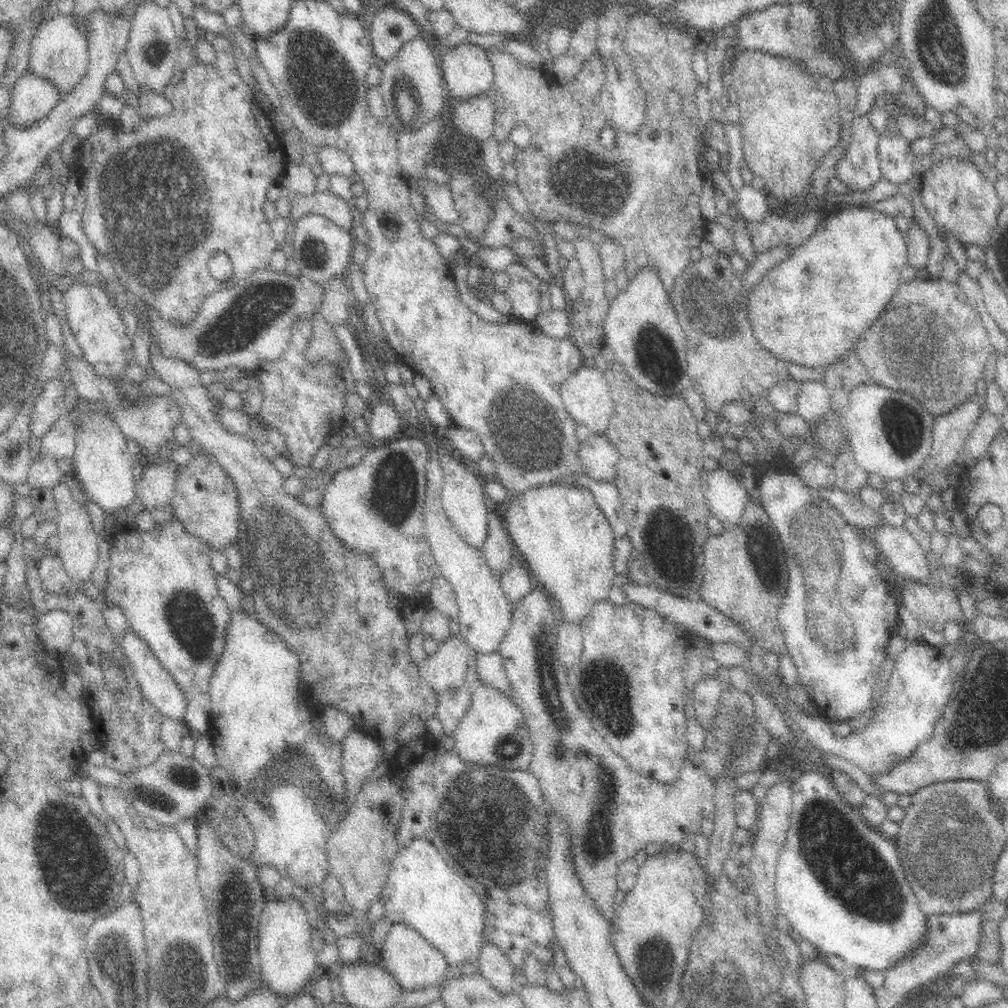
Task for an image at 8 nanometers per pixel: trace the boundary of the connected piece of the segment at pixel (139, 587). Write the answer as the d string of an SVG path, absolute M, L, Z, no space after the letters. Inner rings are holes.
M175 516L170 523L157 526L154 525L147 531L140 530L138 528L118 529L111 535L111 547L110 547L110 562L111 567L108 573L108 580L105 586L107 590L107 602L109 607L118 606L124 615L126 616L129 628L138 634L146 642L146 645L150 648L150 651L154 653L156 659L162 665L162 668L168 672L168 675L178 684L180 691L186 697L186 710L184 710L184 723L190 728L193 734L206 735L209 732L209 726L211 723L211 698L209 694L210 682L212 682L212 676L214 676L215 666L218 660L224 656L224 650L226 650L226 634L229 634L228 630L230 624L232 624L232 612L227 608L224 597L220 594L217 574L211 565L211 548L206 543L200 541L200 539L192 536L184 527L183 524Z

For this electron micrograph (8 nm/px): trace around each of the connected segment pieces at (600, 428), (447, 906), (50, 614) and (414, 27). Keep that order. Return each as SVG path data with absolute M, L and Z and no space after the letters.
M585 364L580 367L574 374L571 374L561 386L561 399L566 406L566 412L575 424L582 424L592 435L604 435L609 426L610 418L613 413L613 401L606 382L606 377L596 366L587 367Z
M412 839L407 847L400 846L398 854L391 862L381 900L386 907L386 919L393 921L394 925L408 925L419 932L428 944L444 955L448 966L478 967L484 943L488 942L485 937L488 909L484 905L483 898L462 876L458 876L458 872L440 856L438 849L432 846L432 843L426 839Z
M48 611L37 621L37 636L46 651L63 656L69 653L73 628L73 619L67 612Z
M392 2L375 14L367 29L373 46L373 54L379 64L387 63L396 58L402 45L422 34L415 19Z

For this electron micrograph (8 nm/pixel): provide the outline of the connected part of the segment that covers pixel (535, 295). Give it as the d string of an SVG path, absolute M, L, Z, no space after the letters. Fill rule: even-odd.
M520 263L508 265L505 272L510 275L510 288L505 292L513 306L510 315L515 319L533 321L540 310L541 281Z

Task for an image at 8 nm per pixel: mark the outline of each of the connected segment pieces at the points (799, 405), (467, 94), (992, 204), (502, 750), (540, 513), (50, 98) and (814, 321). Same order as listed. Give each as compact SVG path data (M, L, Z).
M804 381L796 396L796 414L807 423L818 420L831 404L830 391L824 381Z
M458 36L452 46L438 50L437 56L450 103L486 93L492 82L492 65L488 61L487 49Z
M948 156L948 159L938 160L932 169L922 176L921 183L921 201L939 228L952 233L963 245L966 243L979 244L982 249L988 246L990 232L996 226L996 217L1000 213L1002 203L992 180L984 178L977 167L972 164L972 160L960 159L956 156Z
M471 652L468 658L465 687L471 692L471 707L468 708L464 718L459 722L455 732L455 754L466 764L476 764L482 767L498 767L503 771L528 771L532 762L533 744L531 743L528 727L525 718L522 716L516 703L498 690L493 690L488 686L483 686L478 681L477 676L476 652Z
M554 482L552 485L531 488L522 494L511 495L505 504L502 514L505 522L505 529L510 536L510 542L513 544L515 555L524 559L524 563L526 563L526 567L528 567L528 571L530 571L530 577L532 577L534 585L536 588L542 588L544 593L548 595L551 604L556 608L560 622L564 624L580 625L592 614L592 608L594 608L596 604L600 604L600 601L609 600L608 598L612 588L617 587L616 578L618 577L615 571L615 536L611 531L608 519L605 517L603 510L599 507L595 496L589 488L580 485L570 486L557 482Z
M32 73L18 80L9 93L10 116L16 125L24 129L46 118L62 100L59 88Z
M863 205L832 210L825 218L824 222L812 233L812 236L809 236L808 240L805 240L804 244L791 250L790 254L786 254L785 256L781 255L780 261L770 269L758 285L750 290L747 309L751 329L754 331L754 336L759 340L759 343L774 356L790 364L815 369L826 369L835 362L847 357L850 351L855 350L855 346L859 343L863 334L878 320L878 316L880 316L888 306L890 299L894 296L896 289L902 282L902 272L907 267L904 235L902 235L898 227L895 226L894 219L890 216L884 216L884 214L879 211L878 206Z

